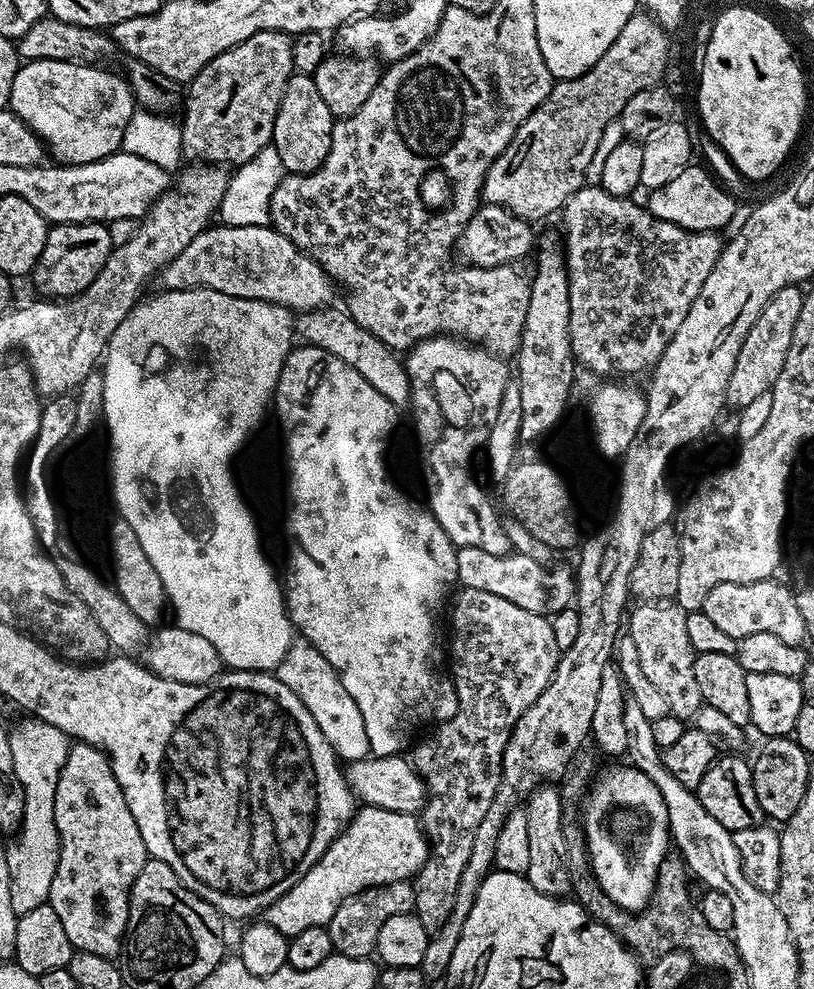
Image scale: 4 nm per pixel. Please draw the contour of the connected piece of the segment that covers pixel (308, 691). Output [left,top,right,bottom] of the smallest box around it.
[274,643,369,761]

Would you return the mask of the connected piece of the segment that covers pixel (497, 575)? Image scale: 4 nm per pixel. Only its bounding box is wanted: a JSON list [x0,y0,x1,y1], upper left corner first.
[456,546,576,614]

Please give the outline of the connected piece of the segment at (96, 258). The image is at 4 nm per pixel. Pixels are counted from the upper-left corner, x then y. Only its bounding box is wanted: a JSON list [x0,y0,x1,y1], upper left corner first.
[30,223,113,298]

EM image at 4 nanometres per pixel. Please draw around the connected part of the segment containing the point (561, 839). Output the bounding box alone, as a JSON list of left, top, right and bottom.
[522,782,571,898]

